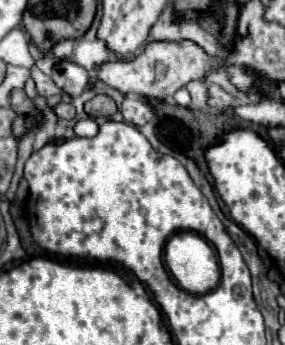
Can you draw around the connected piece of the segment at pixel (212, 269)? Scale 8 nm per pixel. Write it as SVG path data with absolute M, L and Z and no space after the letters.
M176 232L168 240L168 246L164 252L164 264L168 274L178 282L178 286L190 294L206 294L212 288L216 288L220 282L220 266L214 250L200 234L194 234L194 232Z

